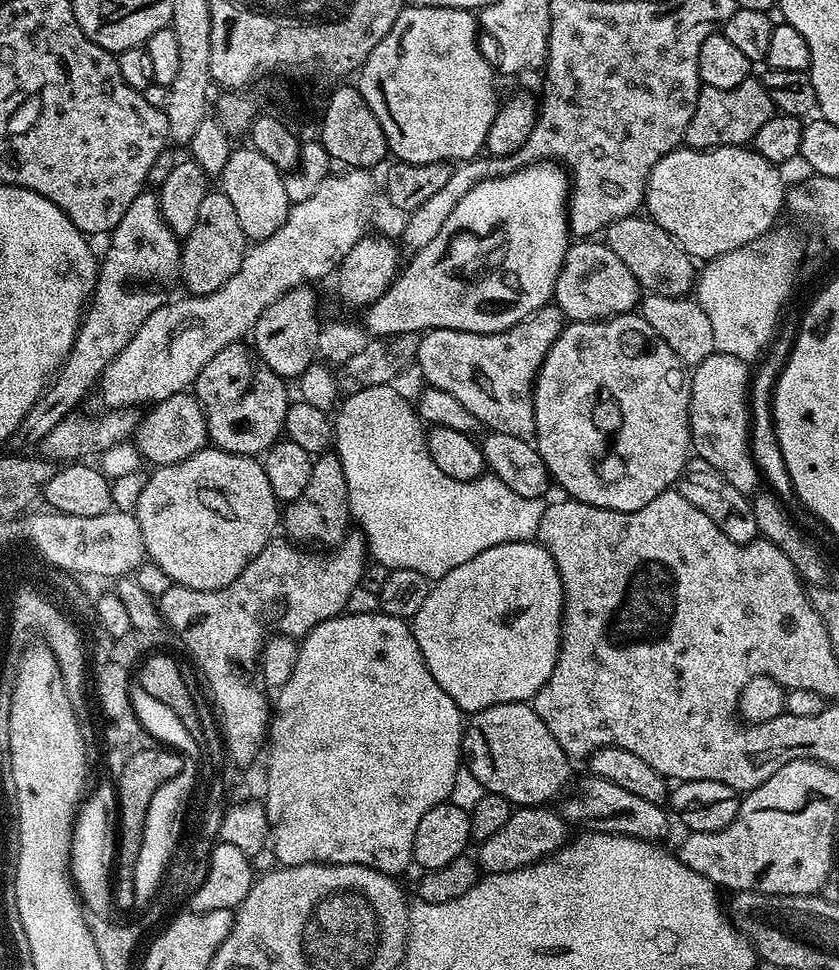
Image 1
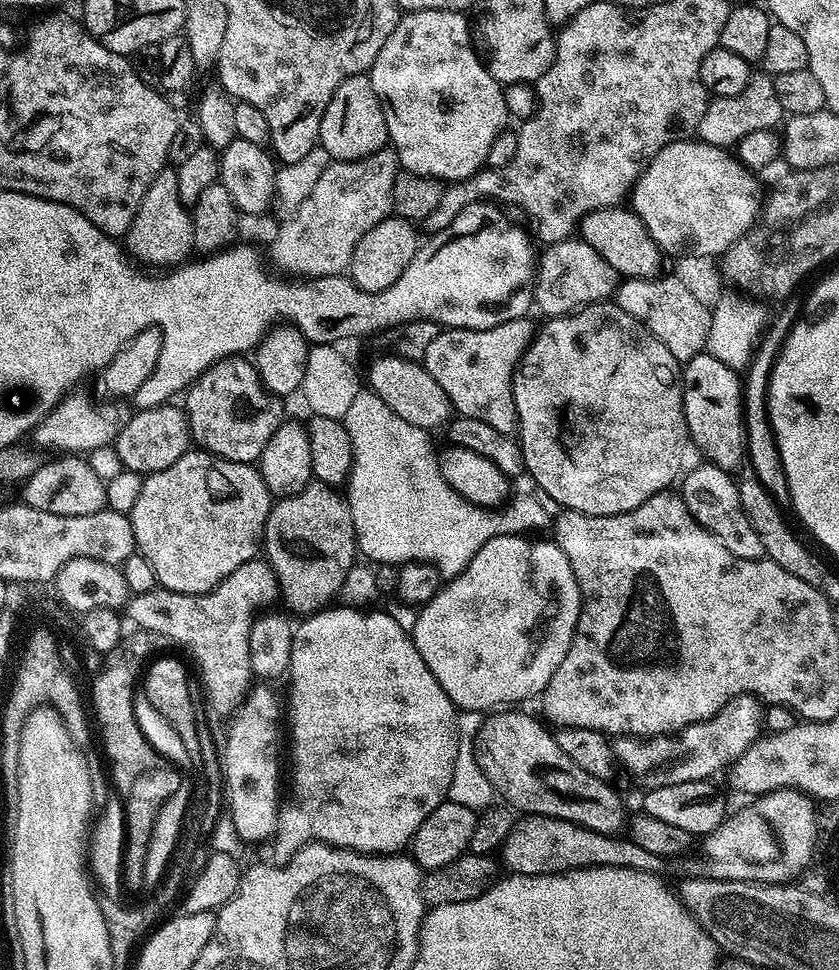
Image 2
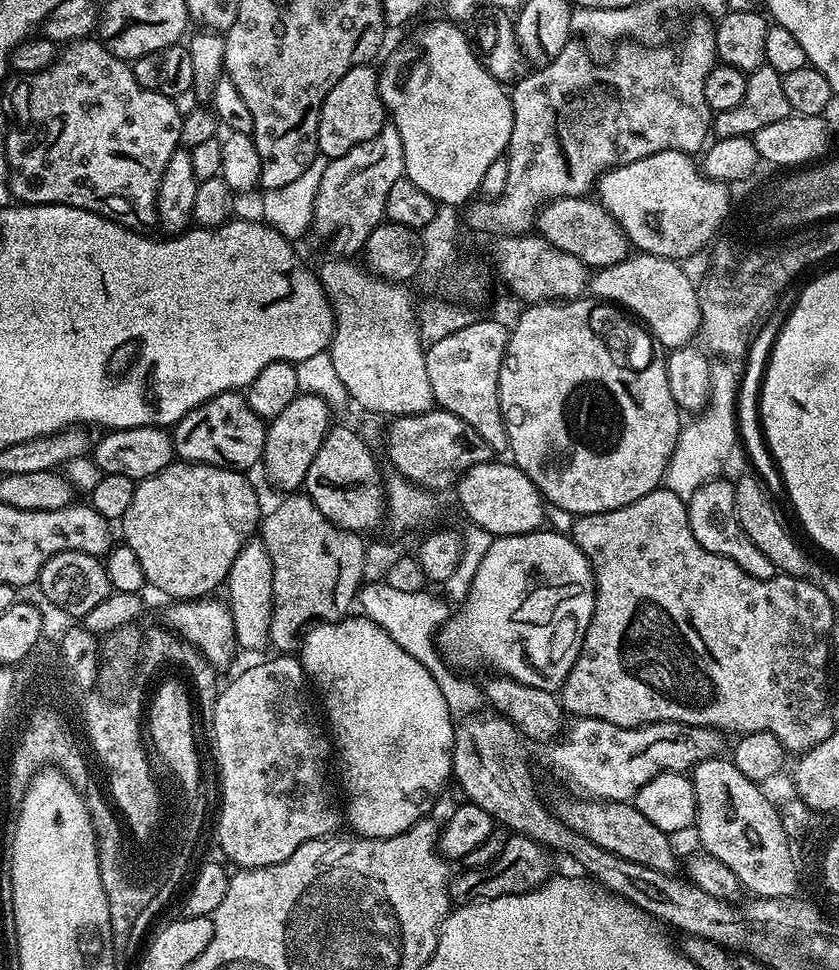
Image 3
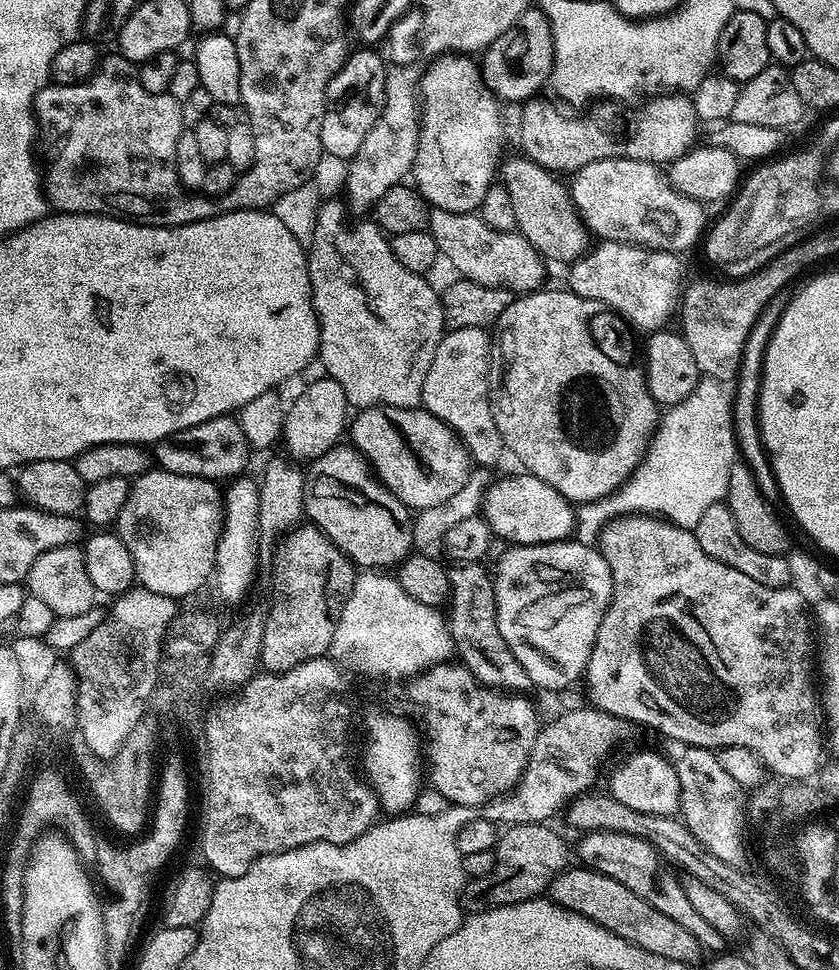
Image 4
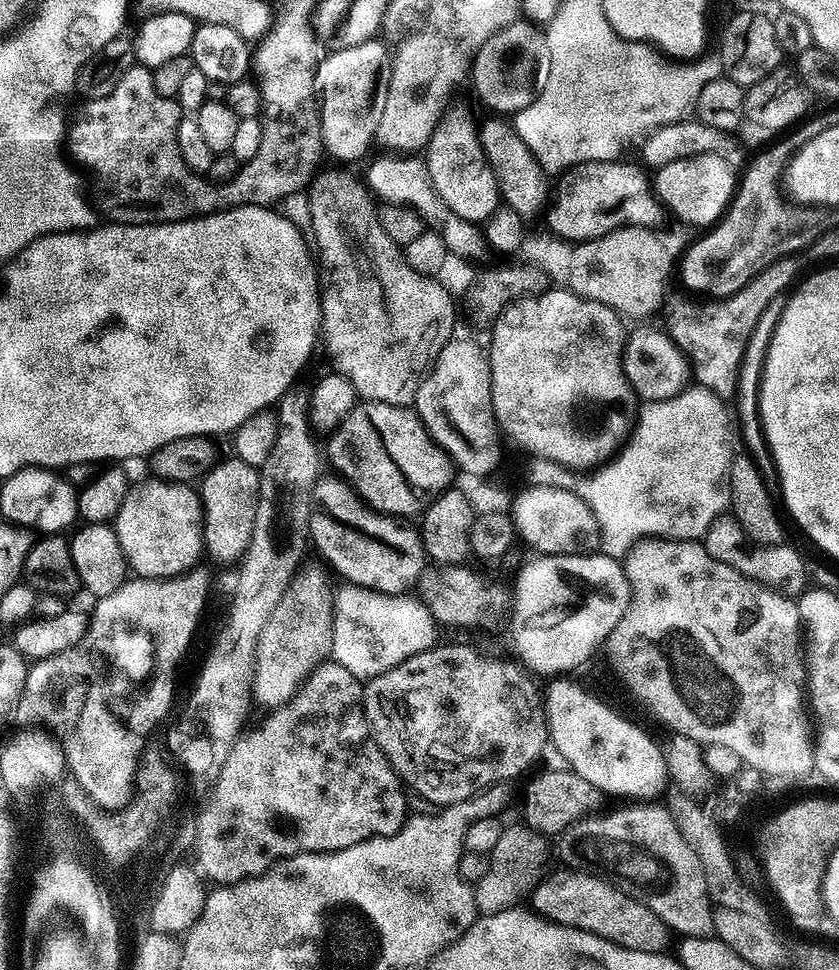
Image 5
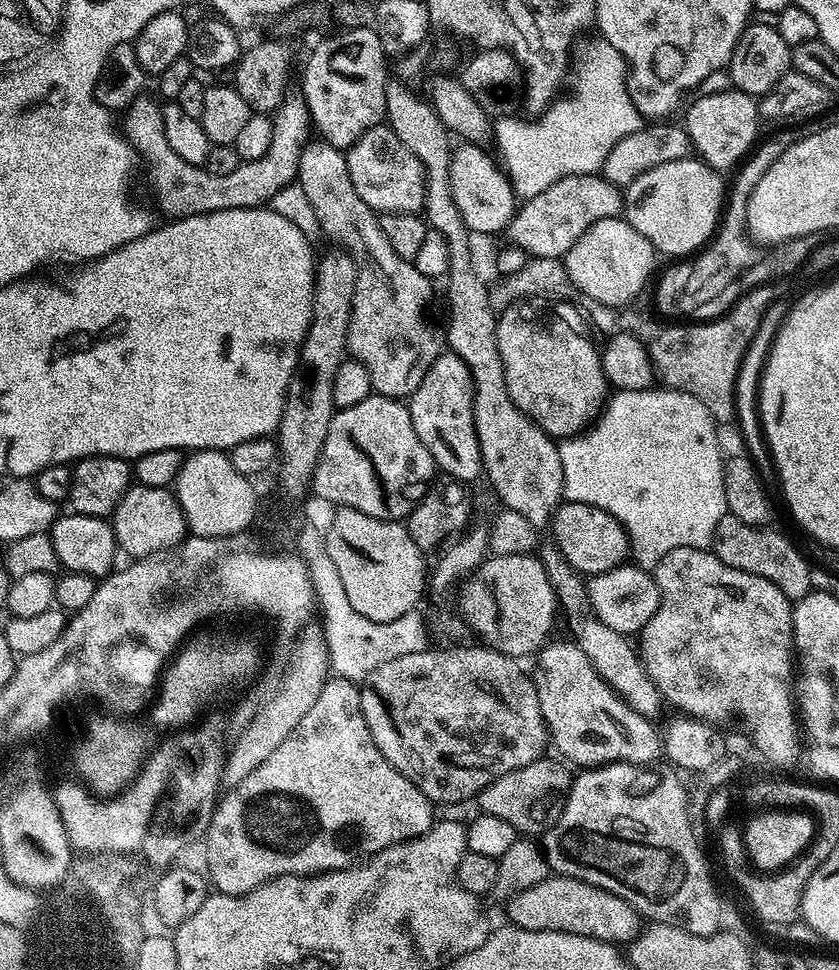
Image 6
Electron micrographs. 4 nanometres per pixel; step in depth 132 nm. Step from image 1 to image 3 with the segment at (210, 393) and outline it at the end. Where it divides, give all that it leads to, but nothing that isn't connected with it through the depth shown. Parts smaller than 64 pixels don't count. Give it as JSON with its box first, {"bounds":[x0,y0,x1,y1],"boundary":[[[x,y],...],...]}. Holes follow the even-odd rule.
{"bounds":[171,391,266,473],"boundary":[[[239,391],[223,392],[202,406],[190,410],[171,429],[172,451],[181,461],[190,464],[209,464],[247,473],[261,463],[264,455],[266,424],[250,410],[247,399]]]}

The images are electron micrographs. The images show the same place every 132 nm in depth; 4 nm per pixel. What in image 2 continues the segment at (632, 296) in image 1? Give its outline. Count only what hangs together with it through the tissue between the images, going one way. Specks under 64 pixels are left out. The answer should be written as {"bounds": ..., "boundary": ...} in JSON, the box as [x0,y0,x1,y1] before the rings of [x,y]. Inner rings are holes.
{"bounds":[534,238,618,317],"boundary":[[[569,238],[557,244],[549,244],[543,251],[541,256],[539,253],[538,263],[534,268],[534,304],[537,309],[540,307],[545,312],[545,317],[569,315],[583,305],[607,301],[615,293],[618,283],[617,272],[581,238]]]}

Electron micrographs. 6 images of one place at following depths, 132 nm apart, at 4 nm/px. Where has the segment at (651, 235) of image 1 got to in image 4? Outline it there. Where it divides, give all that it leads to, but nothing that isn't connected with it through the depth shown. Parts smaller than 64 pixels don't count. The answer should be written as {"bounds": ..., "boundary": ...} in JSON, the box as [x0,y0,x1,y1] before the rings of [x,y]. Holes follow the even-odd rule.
{"bounds":[498,154,590,264],"boundary":[[[523,154],[505,157],[498,178],[512,201],[517,231],[541,257],[572,264],[587,252],[590,233],[571,201],[567,185],[558,181],[561,179]]]}

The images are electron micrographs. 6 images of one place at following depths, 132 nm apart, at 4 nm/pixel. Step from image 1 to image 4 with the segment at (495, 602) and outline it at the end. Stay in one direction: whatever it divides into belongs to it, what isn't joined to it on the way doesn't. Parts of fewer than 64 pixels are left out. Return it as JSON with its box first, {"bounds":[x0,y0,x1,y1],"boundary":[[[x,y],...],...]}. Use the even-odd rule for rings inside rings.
{"bounds":[494,539,612,688],"boundary":[[[575,539],[553,544],[517,544],[494,568],[496,581],[496,613],[506,646],[526,666],[533,685],[540,688],[568,688],[585,675],[588,659],[598,638],[598,626],[612,604],[612,571],[599,547],[575,544]]]}

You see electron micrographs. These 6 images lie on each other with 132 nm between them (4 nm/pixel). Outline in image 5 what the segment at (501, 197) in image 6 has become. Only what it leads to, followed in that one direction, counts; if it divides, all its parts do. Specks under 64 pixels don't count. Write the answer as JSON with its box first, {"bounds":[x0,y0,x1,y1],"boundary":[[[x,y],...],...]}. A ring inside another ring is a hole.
{"bounds":[426,116,502,222],"boundary":[[[451,116],[441,120],[426,145],[428,177],[454,214],[463,220],[487,222],[502,204],[498,182],[479,144],[477,129],[462,117]]]}

